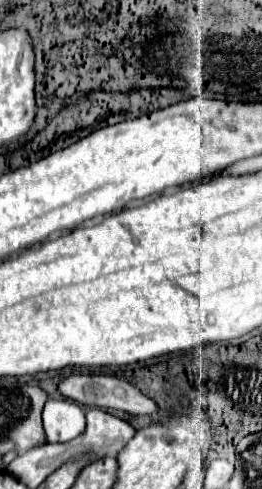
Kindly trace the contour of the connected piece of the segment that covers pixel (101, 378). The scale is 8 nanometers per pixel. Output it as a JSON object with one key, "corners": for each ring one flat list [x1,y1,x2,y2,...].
{"corners":[[71,375,61,385,63,397,87,407,121,409,131,415,157,415,155,401,145,397,137,387,111,375]]}

